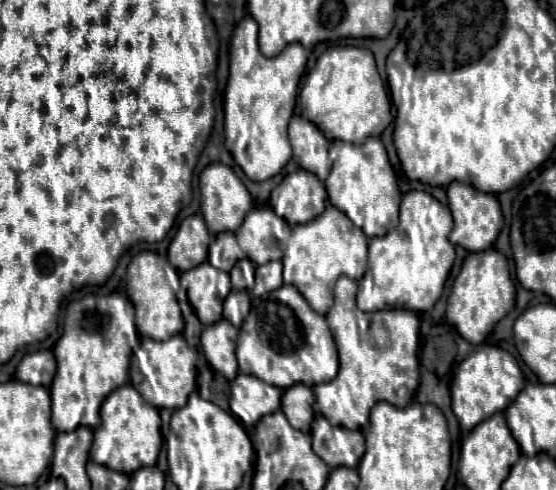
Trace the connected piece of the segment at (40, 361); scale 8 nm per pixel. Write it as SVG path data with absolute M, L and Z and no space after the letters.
M42 350L26 355L18 369L16 369L16 379L26 381L30 385L42 385L49 387L55 376L57 363L53 351Z

